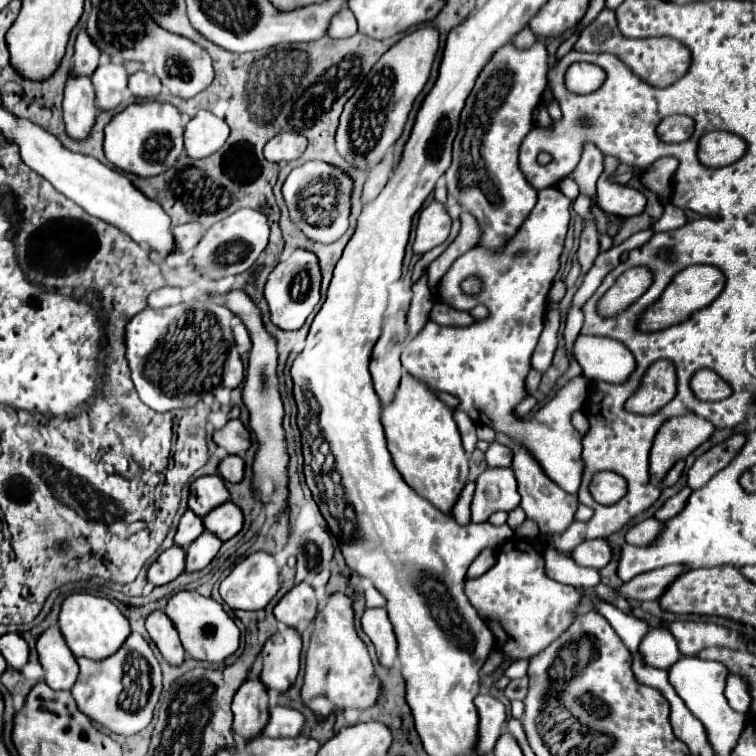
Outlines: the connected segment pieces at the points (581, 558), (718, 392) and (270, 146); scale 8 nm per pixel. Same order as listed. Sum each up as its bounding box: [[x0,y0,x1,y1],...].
[[572,540,612,570],[690,370,732,402],[264,132,308,162]]

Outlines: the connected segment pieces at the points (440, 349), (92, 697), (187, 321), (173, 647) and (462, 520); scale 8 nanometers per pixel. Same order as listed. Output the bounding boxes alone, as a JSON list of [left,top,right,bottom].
[[402,188,589,494],[72,634,162,736],[126,300,244,412],[146,610,186,666],[454,482,474,526]]

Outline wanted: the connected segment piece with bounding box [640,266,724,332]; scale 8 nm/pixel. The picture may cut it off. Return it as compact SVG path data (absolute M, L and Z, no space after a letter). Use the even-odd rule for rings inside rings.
M688 266L680 274L676 274L674 282L664 290L662 298L650 306L650 310L642 316L640 328L654 332L662 330L666 326L672 326L672 322L682 322L686 320L694 310L700 310L702 306L708 306L720 292L724 290L724 274L716 266Z

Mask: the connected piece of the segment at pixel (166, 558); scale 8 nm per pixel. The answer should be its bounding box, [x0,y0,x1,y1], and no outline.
[148,546,184,586]

